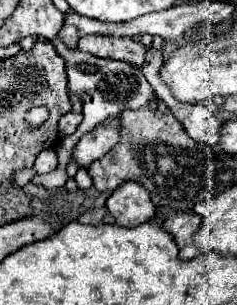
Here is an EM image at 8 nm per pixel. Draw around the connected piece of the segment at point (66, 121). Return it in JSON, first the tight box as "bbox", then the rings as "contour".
{"bbox":[58,91,83,135],"contour":[[[69,91],[69,95],[71,95],[73,111],[71,111],[69,115],[63,115],[63,117],[61,117],[61,121],[58,123],[61,135],[71,135],[71,133],[75,133],[75,129],[79,127],[79,123],[81,123],[81,119],[83,119],[83,115],[81,115],[81,99],[79,99],[77,95],[73,95],[71,91]]]}

